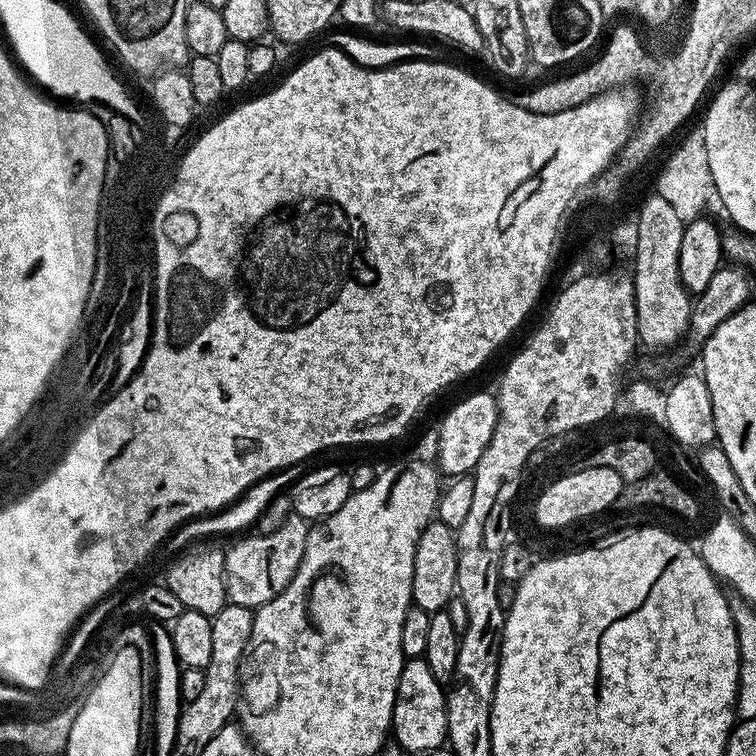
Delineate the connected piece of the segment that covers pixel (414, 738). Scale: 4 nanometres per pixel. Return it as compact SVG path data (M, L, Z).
M423 658L405 659L402 674L398 678L396 701L392 711L391 735L405 753L432 752L445 747L448 738L446 722L446 688L434 678L430 666Z

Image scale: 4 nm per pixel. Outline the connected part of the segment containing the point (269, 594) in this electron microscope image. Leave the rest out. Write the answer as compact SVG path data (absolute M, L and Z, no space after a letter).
M289 514L273 532L248 536L245 540L238 541L232 549L229 547L224 558L229 601L255 610L282 594L282 590L286 590L302 562L309 527L309 521L301 516Z

